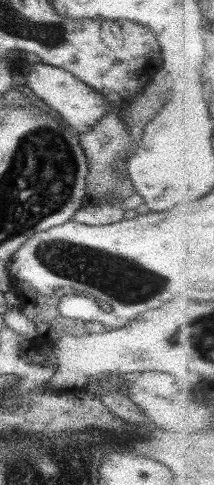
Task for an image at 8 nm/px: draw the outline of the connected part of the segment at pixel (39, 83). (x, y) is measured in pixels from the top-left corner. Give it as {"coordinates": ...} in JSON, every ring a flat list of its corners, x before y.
{"coordinates":[[38,62,31,64,29,73,25,77,25,87,33,93,37,99,40,99,49,108,52,114,60,120,65,127,70,126,71,129,80,134,91,131,91,127,97,123,99,117,103,117,111,106,105,102,103,96,93,93,90,87,87,87,82,81,73,77,68,71,51,67,51,65]]}

